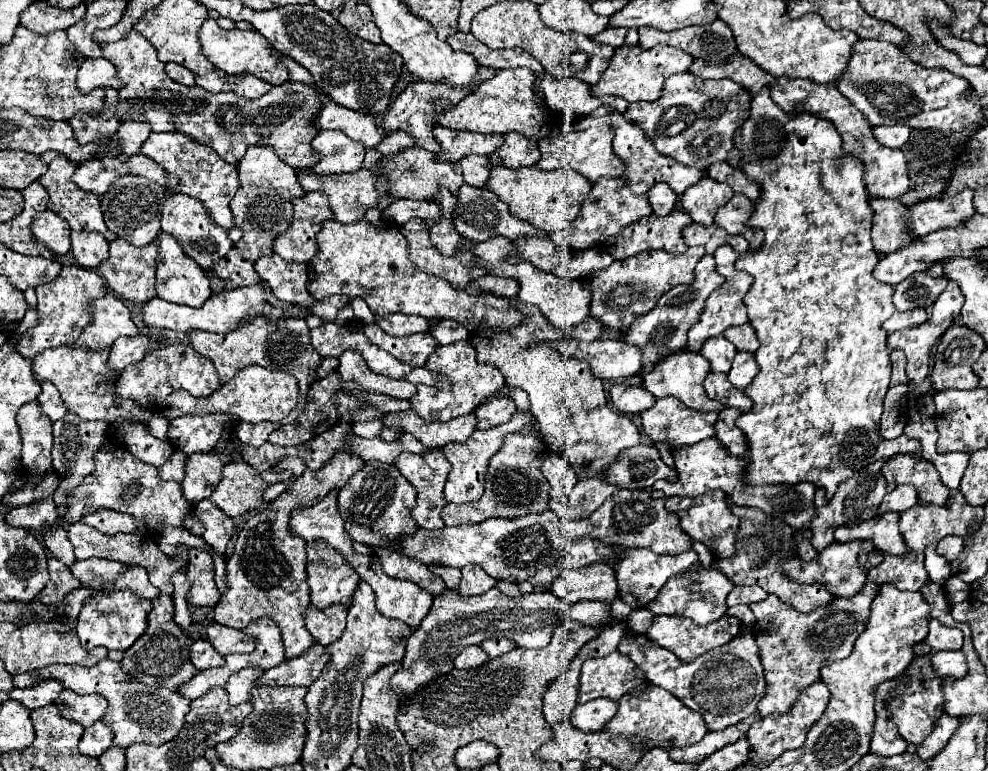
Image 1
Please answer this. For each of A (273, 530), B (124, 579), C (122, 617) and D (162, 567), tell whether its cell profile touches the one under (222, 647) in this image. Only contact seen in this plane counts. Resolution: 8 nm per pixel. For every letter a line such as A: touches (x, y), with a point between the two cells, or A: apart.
A: touches (226, 625)
B: apart
C: apart
D: apart

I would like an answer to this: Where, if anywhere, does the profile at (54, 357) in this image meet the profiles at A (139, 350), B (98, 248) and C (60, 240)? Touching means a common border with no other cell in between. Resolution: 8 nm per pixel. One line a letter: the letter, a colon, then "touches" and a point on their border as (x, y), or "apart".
A: touches (107, 362)
B: apart
C: apart

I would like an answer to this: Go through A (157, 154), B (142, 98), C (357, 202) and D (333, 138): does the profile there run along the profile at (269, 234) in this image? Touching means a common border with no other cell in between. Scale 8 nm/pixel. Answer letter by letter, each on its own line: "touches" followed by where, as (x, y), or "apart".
A: touches (234, 195)
B: touches (274, 150)
C: touches (299, 182)
D: apart

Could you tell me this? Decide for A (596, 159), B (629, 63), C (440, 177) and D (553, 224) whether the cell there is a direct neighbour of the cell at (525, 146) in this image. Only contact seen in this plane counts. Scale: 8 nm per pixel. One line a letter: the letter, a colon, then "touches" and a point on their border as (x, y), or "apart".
A: touches (539, 151)
B: apart
C: apart
D: touches (512, 168)

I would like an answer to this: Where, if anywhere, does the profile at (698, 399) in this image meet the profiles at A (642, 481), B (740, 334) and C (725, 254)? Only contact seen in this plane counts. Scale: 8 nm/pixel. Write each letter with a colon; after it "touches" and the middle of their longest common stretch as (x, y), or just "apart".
A: apart
B: apart
C: touches (691, 350)

